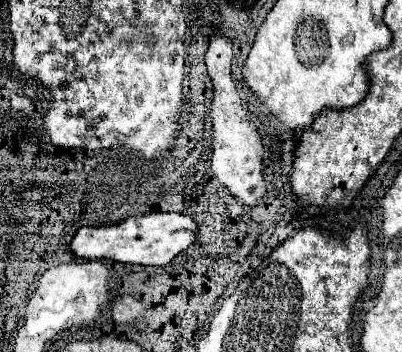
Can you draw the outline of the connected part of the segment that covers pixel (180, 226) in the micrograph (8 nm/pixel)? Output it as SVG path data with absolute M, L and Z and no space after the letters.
M147 213L121 221L111 227L81 227L73 241L71 251L83 259L111 259L119 263L135 263L145 267L163 267L177 253L185 251L195 241L197 225L191 217L179 213Z

